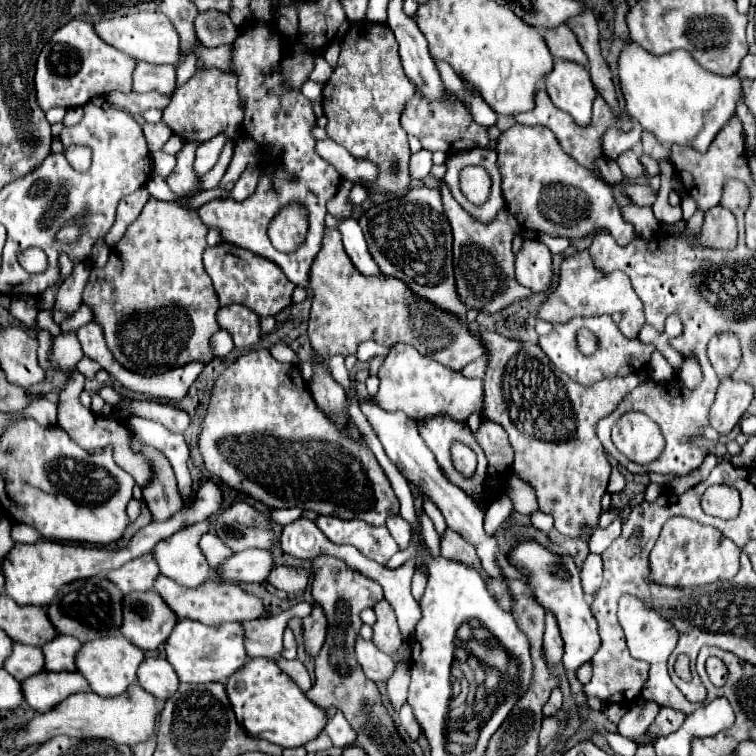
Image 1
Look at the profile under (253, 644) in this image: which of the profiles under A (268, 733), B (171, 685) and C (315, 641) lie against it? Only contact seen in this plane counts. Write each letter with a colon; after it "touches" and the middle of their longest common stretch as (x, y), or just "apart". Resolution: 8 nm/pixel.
A: touches (264, 658)
B: apart
C: touches (309, 612)

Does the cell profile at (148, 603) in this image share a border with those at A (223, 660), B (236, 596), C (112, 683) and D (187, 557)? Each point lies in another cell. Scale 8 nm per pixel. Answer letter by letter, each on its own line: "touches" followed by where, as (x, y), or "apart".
A: touches (170, 633)
B: touches (166, 603)
C: touches (133, 643)
D: apart

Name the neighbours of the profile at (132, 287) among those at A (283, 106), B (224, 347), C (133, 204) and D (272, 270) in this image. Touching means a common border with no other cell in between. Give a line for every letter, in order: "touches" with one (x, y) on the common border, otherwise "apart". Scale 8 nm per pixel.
A: touches (202, 219)
B: touches (209, 342)
C: touches (131, 223)
D: touches (211, 281)

